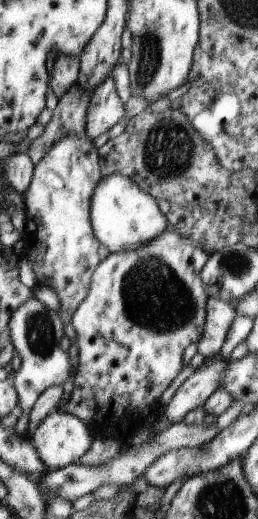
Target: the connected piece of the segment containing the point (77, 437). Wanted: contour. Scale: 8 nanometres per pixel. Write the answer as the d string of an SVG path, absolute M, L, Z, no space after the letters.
M55 409L38 424L30 443L48 471L54 471L78 463L93 439L87 424L77 416Z

